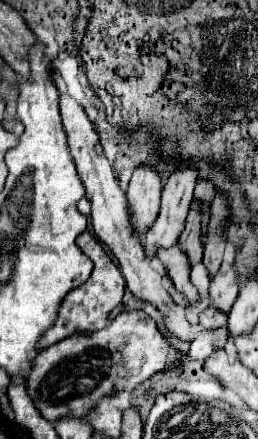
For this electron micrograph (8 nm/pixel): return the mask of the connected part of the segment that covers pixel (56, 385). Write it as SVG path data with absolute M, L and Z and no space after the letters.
M124 311L110 325L94 333L74 333L38 353L26 389L42 417L50 423L62 417L82 417L96 401L112 391L132 391L166 367L178 365L180 353L162 337L156 321L144 311Z

